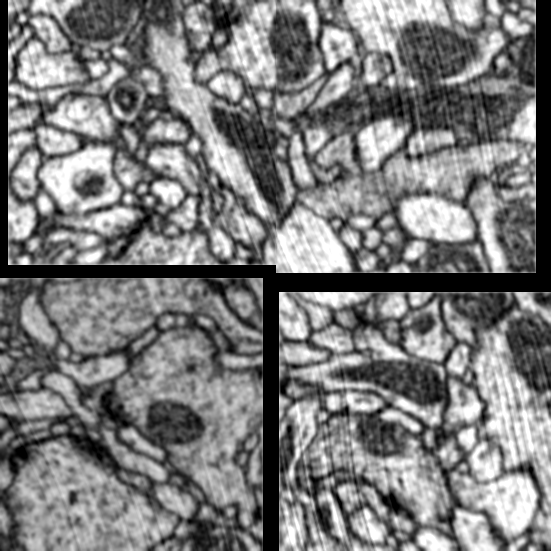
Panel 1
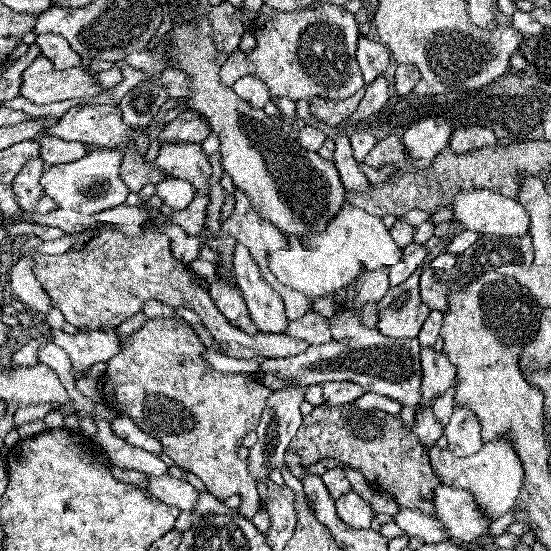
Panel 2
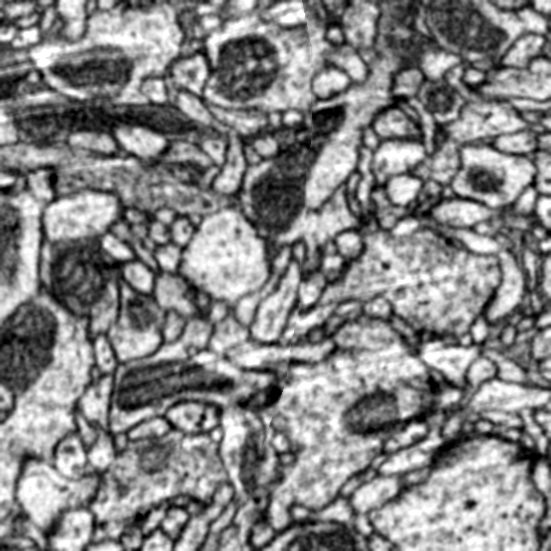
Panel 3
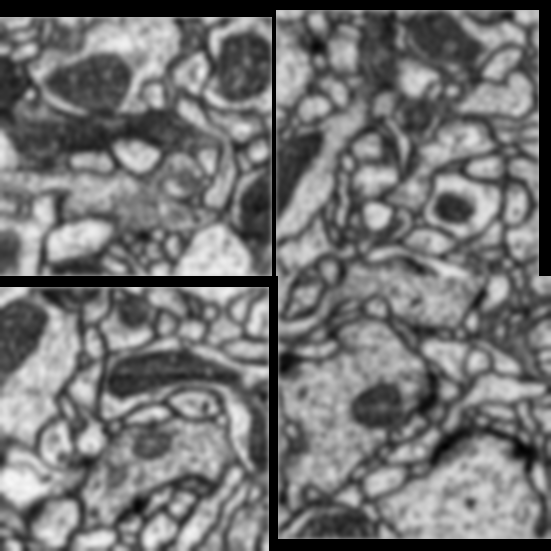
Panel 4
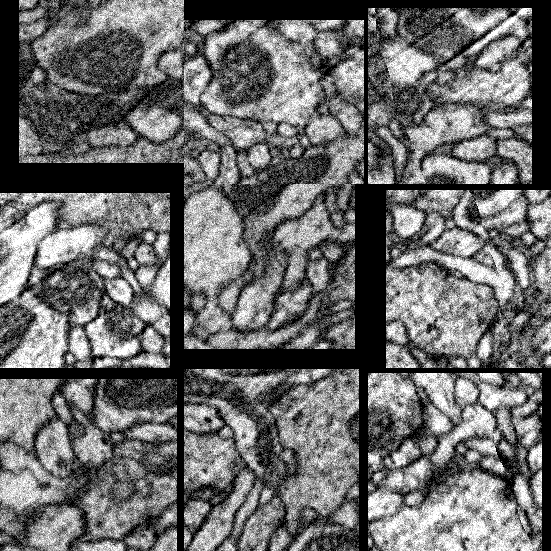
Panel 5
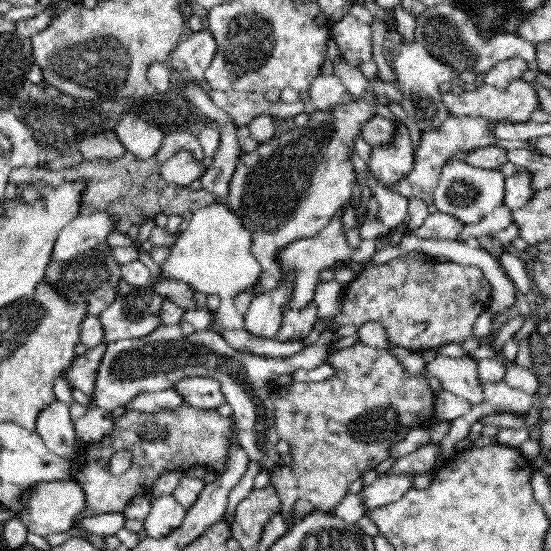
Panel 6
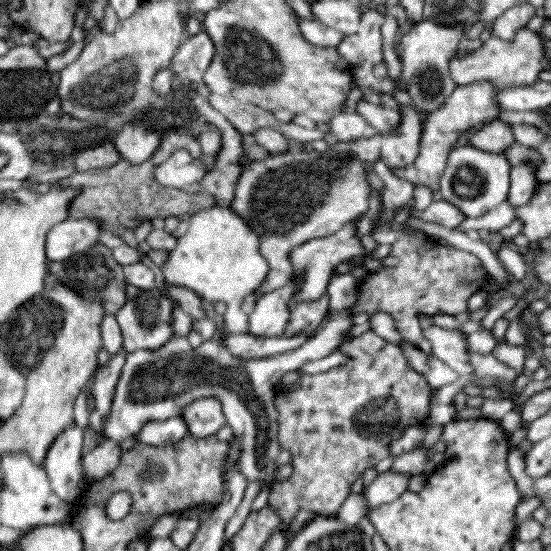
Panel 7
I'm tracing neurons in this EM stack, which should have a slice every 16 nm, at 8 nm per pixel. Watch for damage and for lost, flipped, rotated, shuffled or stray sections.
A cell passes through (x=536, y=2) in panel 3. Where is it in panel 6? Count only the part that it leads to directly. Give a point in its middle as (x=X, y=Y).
(x=540, y=25)

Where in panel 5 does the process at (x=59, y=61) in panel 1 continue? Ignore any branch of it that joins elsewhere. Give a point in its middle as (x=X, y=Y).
(x=509, y=87)

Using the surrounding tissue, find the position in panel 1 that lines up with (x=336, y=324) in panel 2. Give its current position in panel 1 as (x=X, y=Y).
(x=358, y=336)

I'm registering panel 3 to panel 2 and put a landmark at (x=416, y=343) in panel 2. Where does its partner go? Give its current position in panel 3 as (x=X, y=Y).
(x=118, y=369)

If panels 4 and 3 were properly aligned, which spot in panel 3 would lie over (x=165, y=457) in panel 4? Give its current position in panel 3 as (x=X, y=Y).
(x=162, y=473)

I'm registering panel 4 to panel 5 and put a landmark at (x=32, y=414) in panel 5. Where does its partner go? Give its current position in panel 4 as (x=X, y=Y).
(x=37, y=413)

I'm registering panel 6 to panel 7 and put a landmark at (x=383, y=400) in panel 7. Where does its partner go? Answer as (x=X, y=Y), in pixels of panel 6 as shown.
(x=381, y=408)

